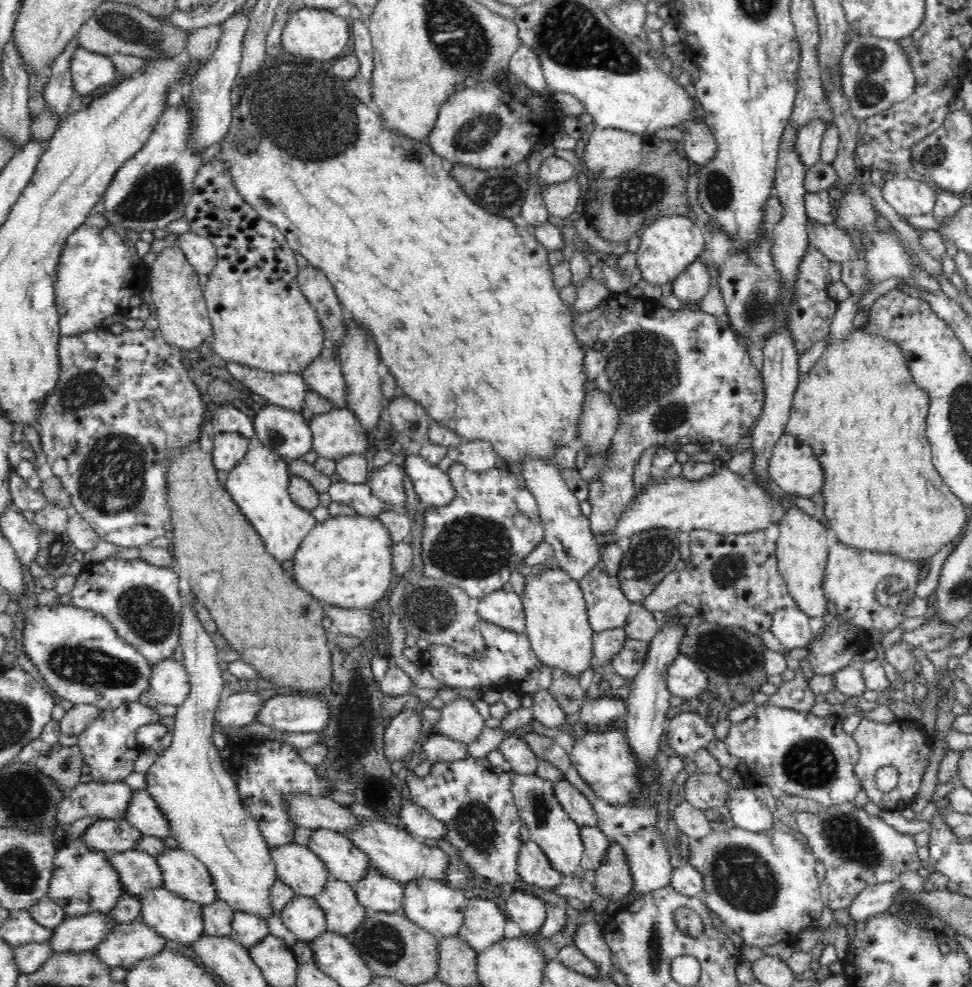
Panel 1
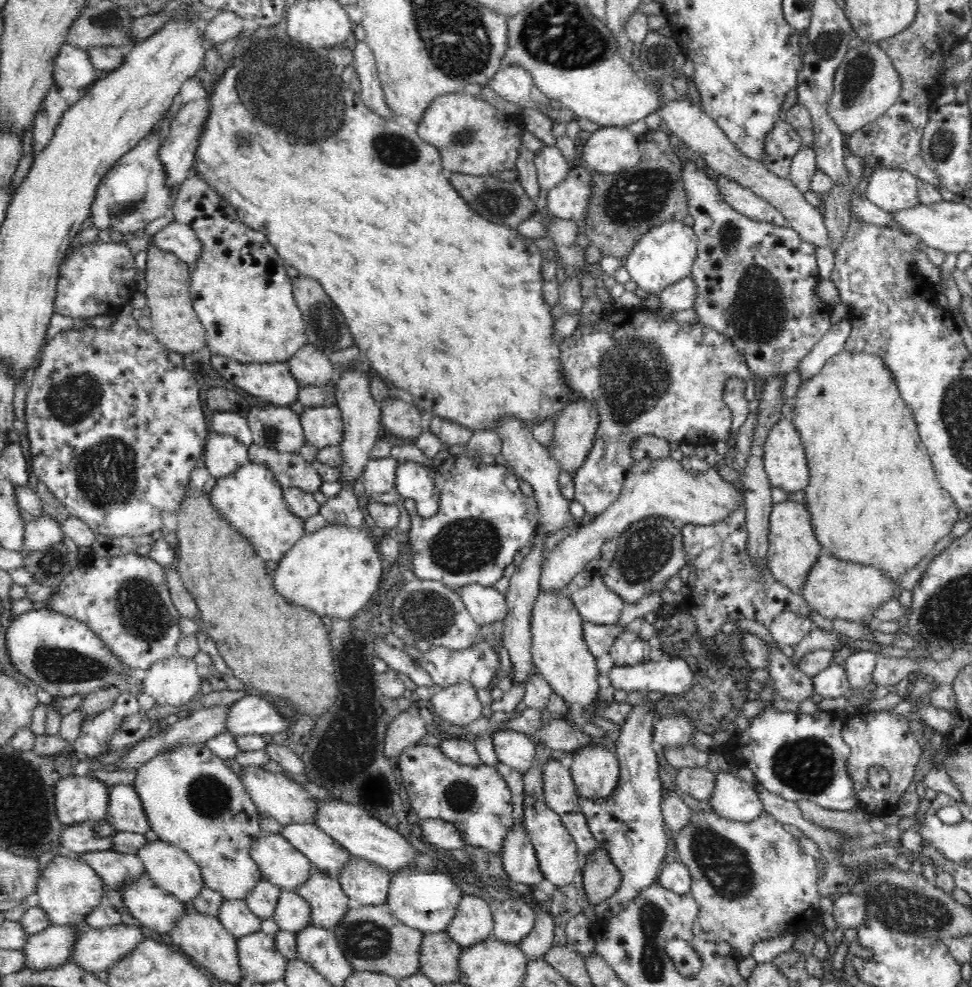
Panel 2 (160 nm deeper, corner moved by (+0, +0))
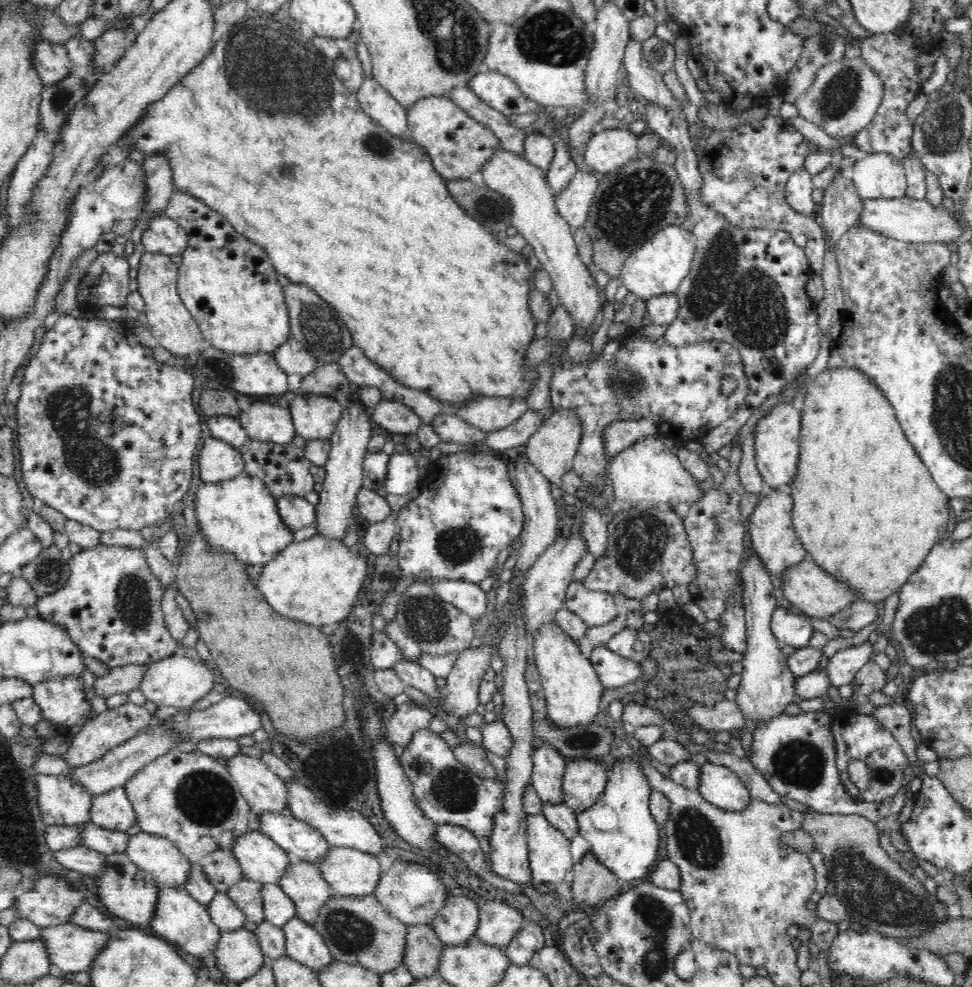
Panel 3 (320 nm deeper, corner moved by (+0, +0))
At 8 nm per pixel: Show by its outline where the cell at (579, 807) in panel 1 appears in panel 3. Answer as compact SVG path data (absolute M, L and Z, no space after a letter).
M544 742L533 749L531 760L534 764L532 788L543 802L562 802L562 781L568 759L563 757L551 742Z

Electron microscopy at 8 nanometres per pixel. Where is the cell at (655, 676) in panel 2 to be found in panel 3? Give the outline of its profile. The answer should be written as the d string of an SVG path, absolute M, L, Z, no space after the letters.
M605 644L596 647L588 658L604 687L626 686L643 676L638 663L610 651Z

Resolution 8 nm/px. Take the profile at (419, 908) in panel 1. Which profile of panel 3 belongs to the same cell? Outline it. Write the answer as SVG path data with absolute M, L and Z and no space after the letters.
M392 862L386 872L381 872L380 880L374 888L373 896L391 914L392 918L408 924L427 924L439 913L446 902L449 893L447 892L442 879L434 871L424 868L420 864L410 864L410 862Z

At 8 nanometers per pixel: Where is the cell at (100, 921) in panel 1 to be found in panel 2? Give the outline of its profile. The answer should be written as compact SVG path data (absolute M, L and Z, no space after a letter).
M50 926L30 935L20 951L24 953L24 968L32 971L52 970L68 963L68 956L74 944L74 928L70 926Z

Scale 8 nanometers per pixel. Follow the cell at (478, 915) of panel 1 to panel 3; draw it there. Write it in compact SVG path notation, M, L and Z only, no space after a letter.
M449 895L440 913L428 925L443 944L462 944L474 937L479 919L479 909L472 899Z

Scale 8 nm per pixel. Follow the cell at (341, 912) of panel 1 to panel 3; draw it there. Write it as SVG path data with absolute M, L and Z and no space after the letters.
M288 862L277 883L292 899L297 917L309 924L316 921L320 908L331 896L328 883L315 863Z

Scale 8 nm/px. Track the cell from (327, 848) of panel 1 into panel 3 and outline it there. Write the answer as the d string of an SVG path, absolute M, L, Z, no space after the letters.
M290 812L259 813L258 830L289 856L289 862L316 863L328 854L328 841L314 827Z

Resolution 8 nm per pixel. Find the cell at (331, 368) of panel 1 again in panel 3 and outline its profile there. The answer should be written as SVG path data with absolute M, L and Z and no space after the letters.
M292 336L272 350L271 354L278 366L286 373L289 384L287 392L297 391L301 380L310 372L314 372L314 369L321 363Z

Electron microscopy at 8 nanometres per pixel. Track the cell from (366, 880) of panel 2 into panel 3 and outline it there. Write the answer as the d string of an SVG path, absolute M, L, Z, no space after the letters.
M329 846L328 854L315 864L328 883L331 896L373 895L380 880L377 855L347 846Z

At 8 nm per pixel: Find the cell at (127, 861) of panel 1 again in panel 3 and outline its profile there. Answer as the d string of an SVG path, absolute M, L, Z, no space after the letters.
M84 845L72 846L64 850L52 852L54 859L68 870L84 872L88 876L96 876L102 872L102 853L96 852Z

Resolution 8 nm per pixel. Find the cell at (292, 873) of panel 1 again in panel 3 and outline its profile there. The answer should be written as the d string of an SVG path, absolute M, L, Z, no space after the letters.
M258 829L234 838L232 853L242 867L243 878L262 885L276 884L289 862L288 854Z

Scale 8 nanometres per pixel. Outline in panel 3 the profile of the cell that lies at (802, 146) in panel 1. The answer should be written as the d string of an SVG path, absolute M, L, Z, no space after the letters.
M804 170L792 174L785 188L785 202L795 212L806 217L814 216L815 200L813 199L813 178Z

